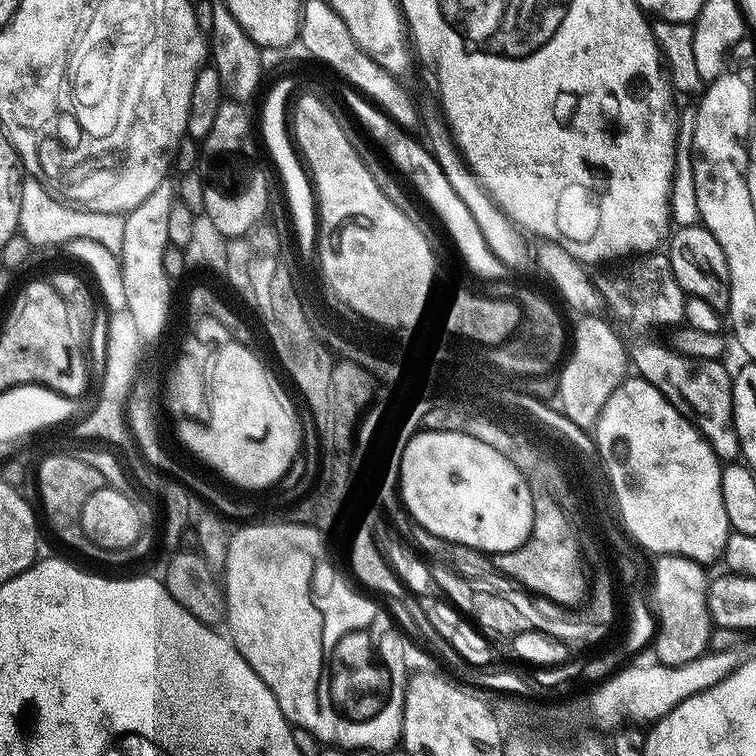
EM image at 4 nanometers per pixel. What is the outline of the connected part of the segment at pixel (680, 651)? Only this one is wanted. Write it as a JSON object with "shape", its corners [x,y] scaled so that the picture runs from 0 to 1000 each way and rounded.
{"shape":[[[906,735],[866,737],[865,750],[861,753],[861,798],[865,800],[865,815],[870,824],[866,827],[865,856],[866,872],[874,878],[885,878],[888,884],[907,876],[918,876],[931,862],[938,861],[940,844],[942,812],[937,806],[937,774],[939,762],[935,762],[933,747],[918,743]]]}

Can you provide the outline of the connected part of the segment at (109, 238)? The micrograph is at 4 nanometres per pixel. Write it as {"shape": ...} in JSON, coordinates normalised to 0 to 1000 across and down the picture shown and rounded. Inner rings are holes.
{"shape":[[[46,235],[33,237],[24,307],[36,313],[49,329],[58,328],[62,323],[85,325],[95,316],[114,315],[132,320],[142,331],[156,336],[161,331],[163,303],[164,286],[160,282],[120,280],[116,275],[97,272],[70,258],[54,239]]]}

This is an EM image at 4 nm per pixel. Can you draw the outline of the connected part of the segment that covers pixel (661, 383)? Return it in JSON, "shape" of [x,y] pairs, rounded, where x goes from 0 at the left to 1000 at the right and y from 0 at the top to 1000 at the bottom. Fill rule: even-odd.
{"shape":[[[857,455],[853,460],[837,464],[833,471],[848,499],[862,507],[890,537],[914,556],[919,566],[934,579],[944,601],[955,611],[974,611],[980,607],[979,581],[971,563],[968,544],[968,499],[963,497],[954,478],[917,476],[901,471],[878,455]]]}

